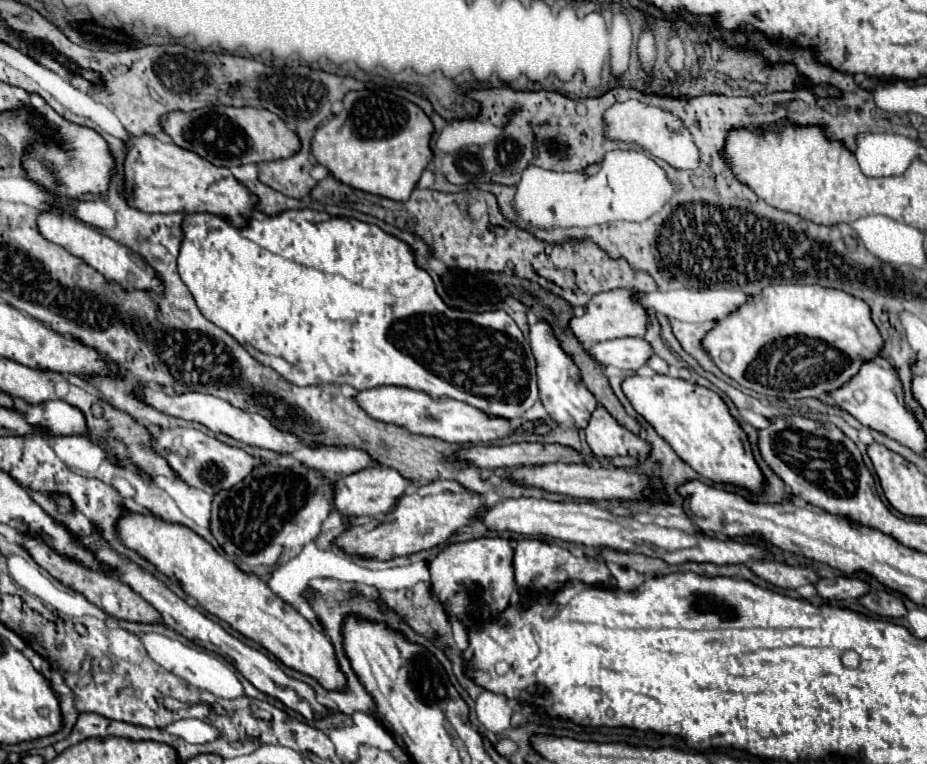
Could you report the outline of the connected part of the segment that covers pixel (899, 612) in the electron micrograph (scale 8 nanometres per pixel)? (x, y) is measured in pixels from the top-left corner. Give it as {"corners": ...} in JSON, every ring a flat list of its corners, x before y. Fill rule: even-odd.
{"corners":[[878,591,878,593,866,593,860,599,860,605,866,607,870,613,880,615,880,617,902,617,908,611,904,609,904,603,900,597,888,591]]}

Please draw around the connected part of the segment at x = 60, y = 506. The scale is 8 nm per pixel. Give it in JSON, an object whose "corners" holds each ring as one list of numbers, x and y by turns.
{"corners":[[48,493,46,497,56,505,58,515,74,515,74,501,66,493]]}

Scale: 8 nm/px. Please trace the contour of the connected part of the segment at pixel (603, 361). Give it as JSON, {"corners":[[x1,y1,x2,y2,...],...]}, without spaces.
{"corners":[[622,337,594,343,588,353,600,365,614,365,624,371,636,371,648,361,648,357,652,355,652,347,640,337]]}

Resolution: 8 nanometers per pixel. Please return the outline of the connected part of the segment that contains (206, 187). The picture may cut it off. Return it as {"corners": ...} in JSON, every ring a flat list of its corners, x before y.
{"corners":[[132,135,126,143,124,159,124,199,144,213,214,213,224,215,232,225,244,225,256,197,234,179,226,167,216,167,196,153,188,153,172,143,162,143,150,135]]}

